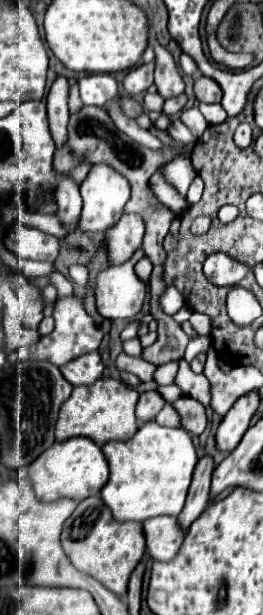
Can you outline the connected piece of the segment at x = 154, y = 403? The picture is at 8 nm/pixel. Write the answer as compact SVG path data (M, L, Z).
M149 390L149 392L143 392L139 396L139 402L137 402L137 420L143 424L143 422L149 422L149 420L155 420L155 416L159 414L159 410L165 406L165 400L155 392L155 390Z

